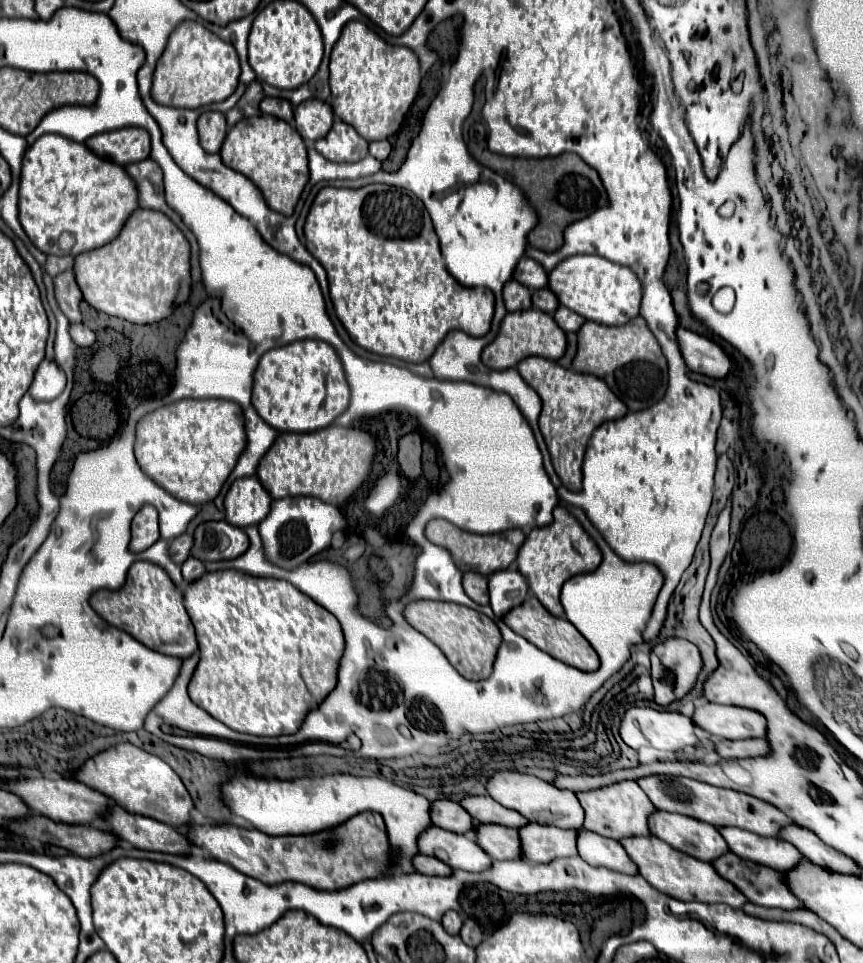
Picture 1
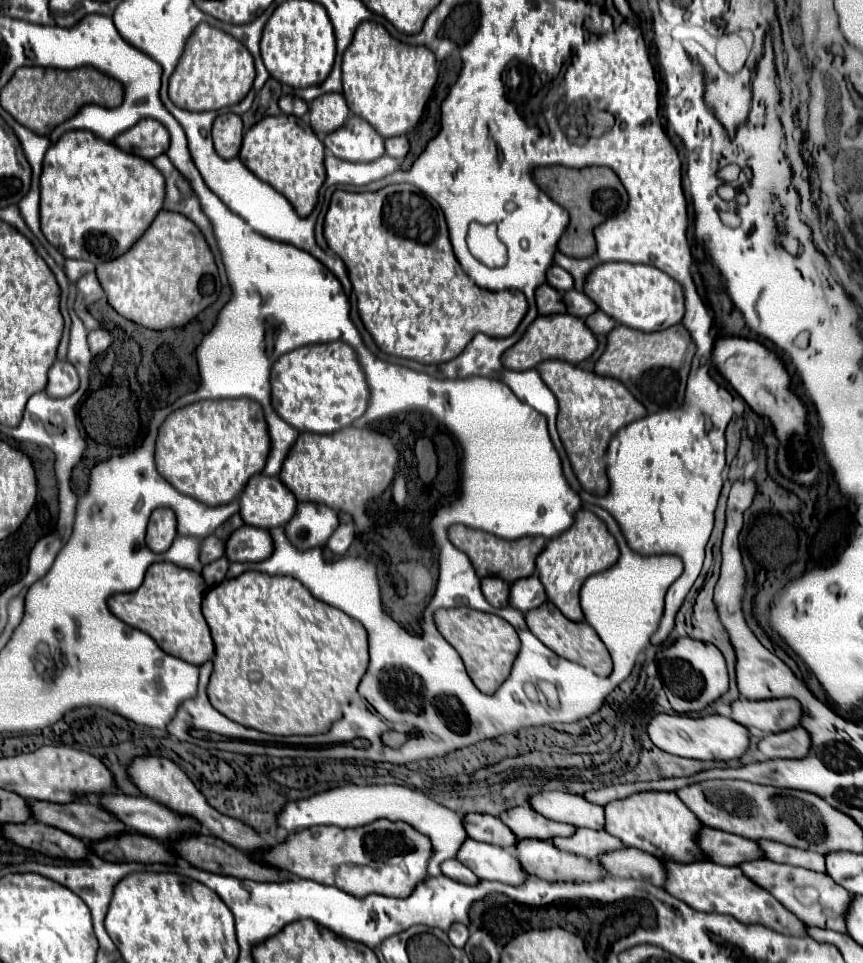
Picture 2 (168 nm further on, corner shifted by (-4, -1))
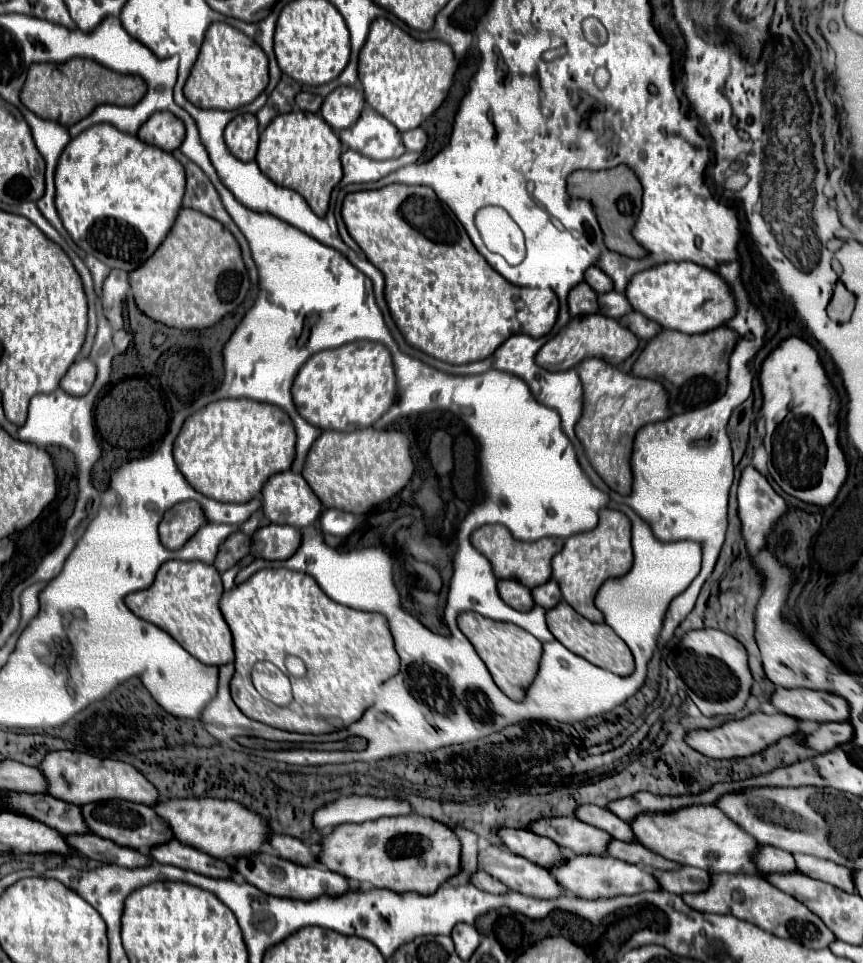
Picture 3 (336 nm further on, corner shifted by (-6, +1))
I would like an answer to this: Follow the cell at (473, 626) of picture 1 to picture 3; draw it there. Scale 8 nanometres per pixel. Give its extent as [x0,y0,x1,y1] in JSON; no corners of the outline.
[459,611,543,701]

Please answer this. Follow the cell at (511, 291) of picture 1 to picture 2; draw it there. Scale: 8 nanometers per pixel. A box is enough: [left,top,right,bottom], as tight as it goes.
[535,283,565,315]

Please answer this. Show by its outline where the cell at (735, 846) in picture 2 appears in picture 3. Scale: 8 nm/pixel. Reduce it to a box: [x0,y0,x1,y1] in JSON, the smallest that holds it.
[757,845,797,873]

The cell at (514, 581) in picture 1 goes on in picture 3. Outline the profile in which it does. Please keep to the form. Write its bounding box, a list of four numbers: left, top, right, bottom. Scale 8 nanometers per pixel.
[533,581,561,609]

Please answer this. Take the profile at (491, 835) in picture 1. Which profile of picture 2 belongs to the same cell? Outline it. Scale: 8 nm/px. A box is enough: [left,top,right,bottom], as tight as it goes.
[515,839,609,879]

